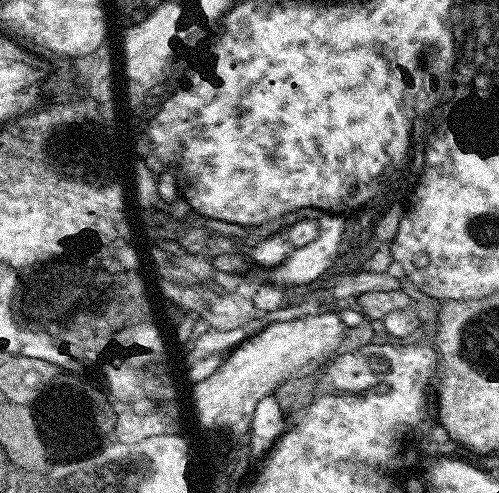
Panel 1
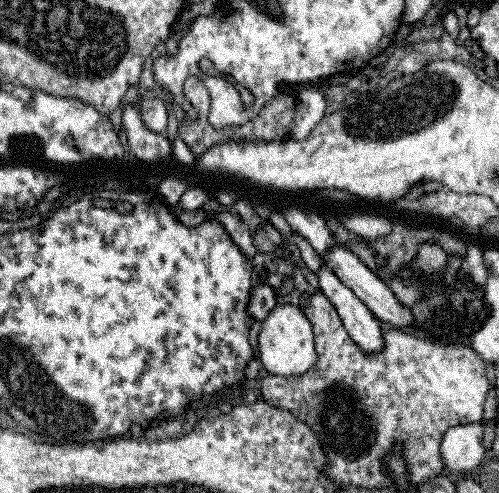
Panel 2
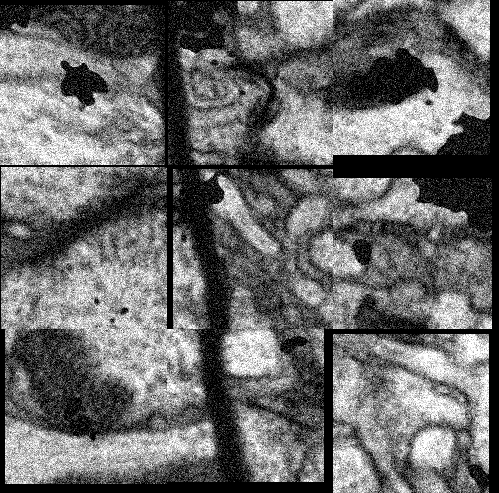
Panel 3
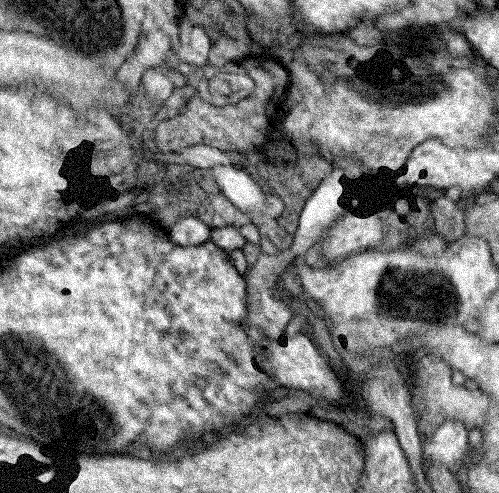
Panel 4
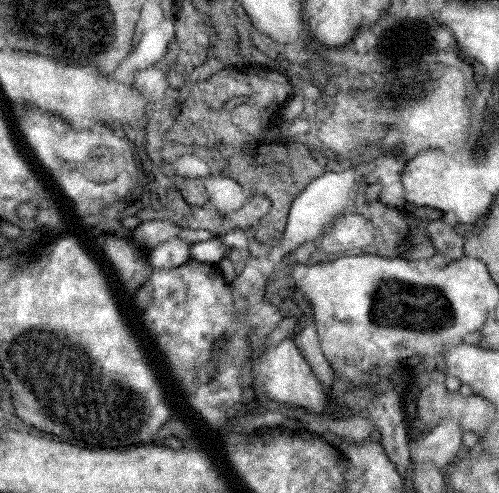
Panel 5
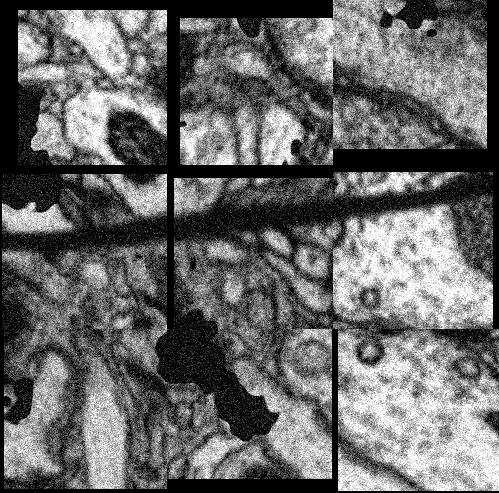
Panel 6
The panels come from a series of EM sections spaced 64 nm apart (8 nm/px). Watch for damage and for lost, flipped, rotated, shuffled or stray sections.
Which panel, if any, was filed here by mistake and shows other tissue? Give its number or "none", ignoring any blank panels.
none

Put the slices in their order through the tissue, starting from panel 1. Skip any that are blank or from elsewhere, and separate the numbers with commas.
1, 2, 3, 4, 5, 6

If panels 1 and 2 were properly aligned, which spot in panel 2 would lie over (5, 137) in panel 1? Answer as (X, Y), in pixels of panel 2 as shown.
(399, 480)

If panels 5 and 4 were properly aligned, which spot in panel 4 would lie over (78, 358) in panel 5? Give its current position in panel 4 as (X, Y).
(54, 363)

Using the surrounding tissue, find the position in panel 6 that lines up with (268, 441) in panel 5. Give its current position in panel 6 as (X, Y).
(329, 90)

